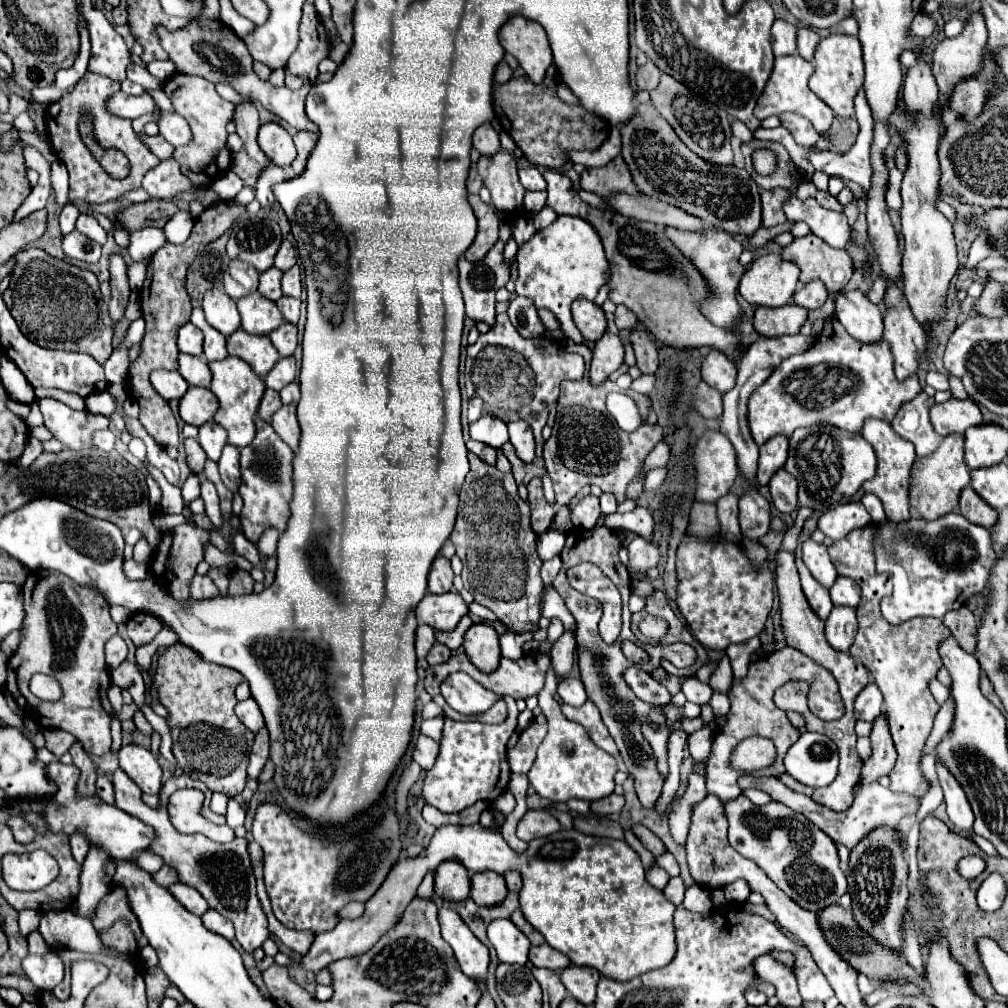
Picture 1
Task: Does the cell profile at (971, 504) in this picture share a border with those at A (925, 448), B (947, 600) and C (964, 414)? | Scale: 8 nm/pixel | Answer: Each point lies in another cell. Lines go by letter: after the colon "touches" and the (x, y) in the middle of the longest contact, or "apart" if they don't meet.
A: apart
B: touches (970, 521)
C: apart

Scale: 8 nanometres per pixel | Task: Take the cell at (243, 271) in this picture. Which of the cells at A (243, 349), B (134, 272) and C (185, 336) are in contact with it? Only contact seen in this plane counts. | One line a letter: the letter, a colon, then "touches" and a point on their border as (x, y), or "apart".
A: apart
B: apart
C: apart

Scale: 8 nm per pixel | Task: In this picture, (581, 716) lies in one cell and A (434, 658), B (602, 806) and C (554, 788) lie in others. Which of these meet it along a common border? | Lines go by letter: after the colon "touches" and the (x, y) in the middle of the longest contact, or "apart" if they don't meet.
A: apart
B: apart
C: touches (586, 732)

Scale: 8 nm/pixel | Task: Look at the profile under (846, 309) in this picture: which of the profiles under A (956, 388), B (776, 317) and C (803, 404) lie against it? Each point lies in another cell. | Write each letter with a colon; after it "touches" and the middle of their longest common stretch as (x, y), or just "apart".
A: apart
B: apart
C: touches (853, 336)

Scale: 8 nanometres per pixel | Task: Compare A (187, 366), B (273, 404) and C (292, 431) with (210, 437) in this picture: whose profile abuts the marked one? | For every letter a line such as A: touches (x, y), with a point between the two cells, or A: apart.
A: apart
B: apart
C: apart

